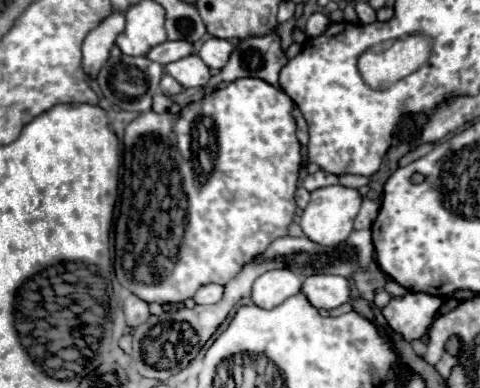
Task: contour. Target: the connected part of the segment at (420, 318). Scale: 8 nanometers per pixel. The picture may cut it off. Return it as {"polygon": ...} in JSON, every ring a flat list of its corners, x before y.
{"polygon":[[407,292,405,298,391,298,391,302,381,308,381,312,391,330,399,332,405,342,413,342,425,336,441,304,443,300,439,296]]}

